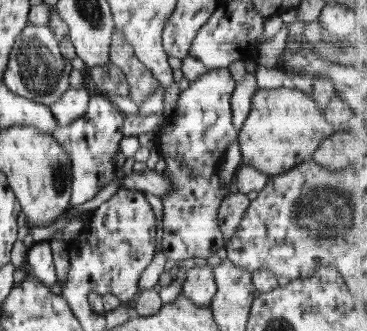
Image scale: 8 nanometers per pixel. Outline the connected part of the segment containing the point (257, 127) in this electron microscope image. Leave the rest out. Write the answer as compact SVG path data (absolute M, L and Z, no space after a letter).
M288 84L274 89L259 88L252 97L252 109L238 135L241 165L258 169L270 178L288 172L312 159L321 141L332 135L344 120L338 114L320 109L311 94Z

